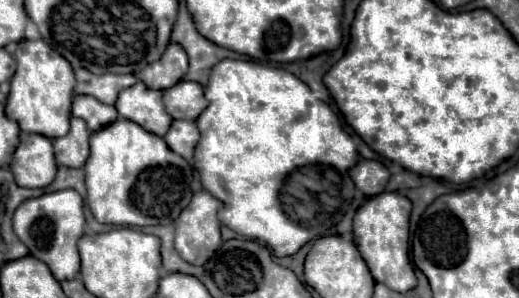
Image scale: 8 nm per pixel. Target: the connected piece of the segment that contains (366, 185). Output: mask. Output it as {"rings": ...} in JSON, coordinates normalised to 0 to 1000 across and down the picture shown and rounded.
{"rings":[[[692,534],[684,554],[684,581],[676,581],[676,594],[684,594],[684,628],[692,641],[699,641],[707,661],[719,661],[738,648],[750,601],[750,574],[730,540]]]}

